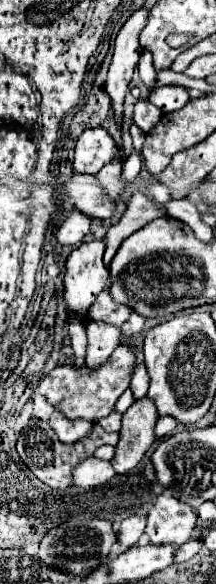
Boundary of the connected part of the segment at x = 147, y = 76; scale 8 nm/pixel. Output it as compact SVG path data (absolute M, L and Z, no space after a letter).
M143 51L141 53L141 59L139 59L139 77L141 81L151 89L155 85L155 77L157 77L157 71L153 67L153 57L151 57L151 51Z

